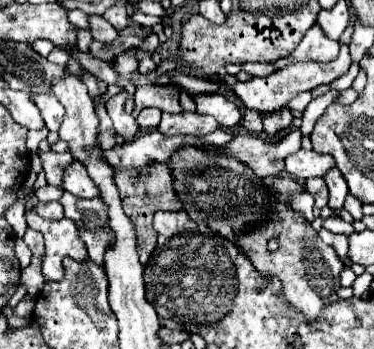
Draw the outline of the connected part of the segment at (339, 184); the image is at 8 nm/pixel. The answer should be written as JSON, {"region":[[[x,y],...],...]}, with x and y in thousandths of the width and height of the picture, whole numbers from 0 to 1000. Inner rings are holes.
{"region":[[[888,484],[872,507],[866,507],[872,530],[877,530],[877,547],[882,547],[882,576],[877,576],[877,593],[893,605],[893,622],[909,616],[914,605],[914,587],[920,587],[920,570],[930,559],[930,530],[914,507],[914,496],[904,484]]]}

